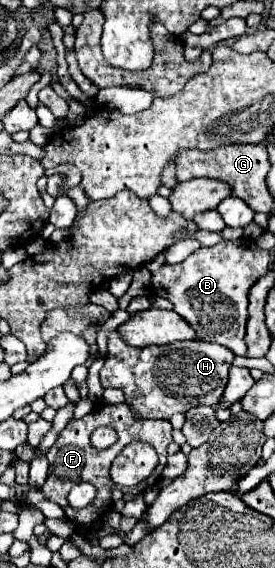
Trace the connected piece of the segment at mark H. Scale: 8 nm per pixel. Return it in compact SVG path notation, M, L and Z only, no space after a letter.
M117 330L109 336L109 352L101 370L103 388L121 388L125 400L139 418L165 418L175 412L187 412L195 406L217 406L227 386L229 368L235 354L221 344L185 340L165 346L131 348L117 338Z

